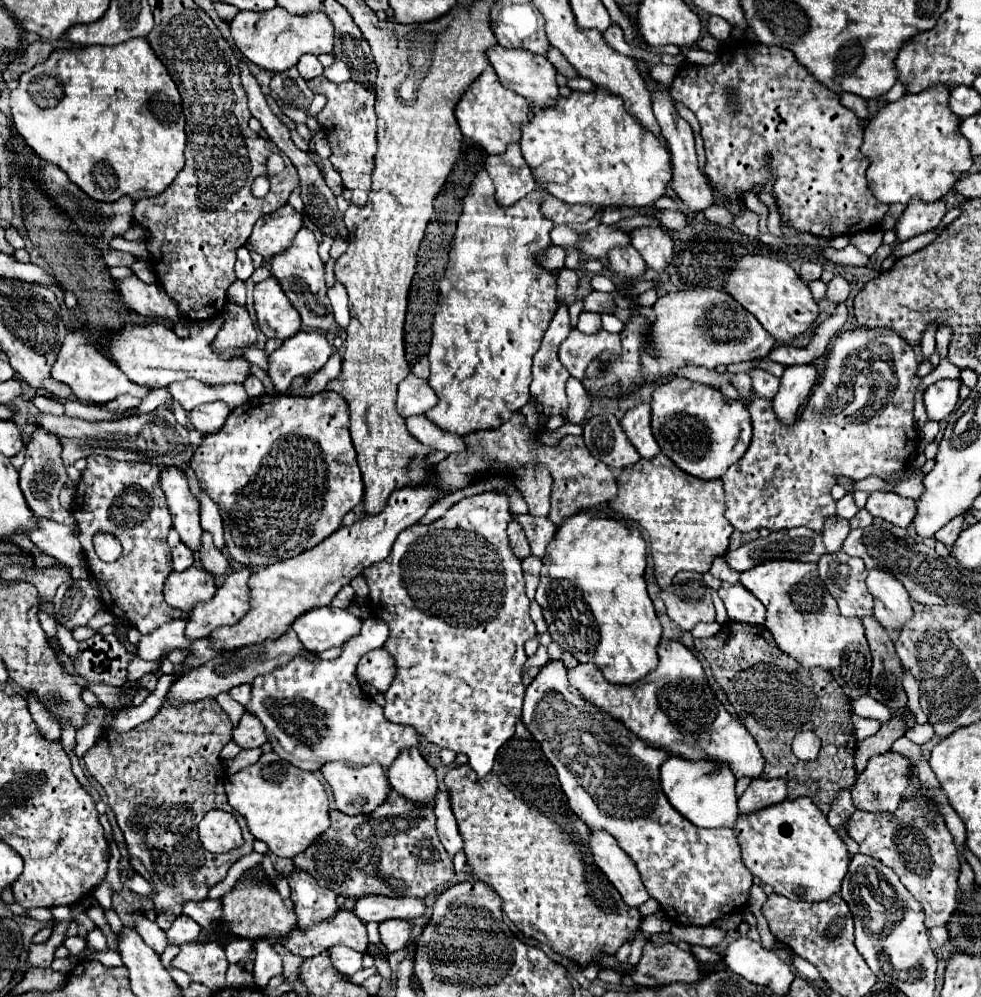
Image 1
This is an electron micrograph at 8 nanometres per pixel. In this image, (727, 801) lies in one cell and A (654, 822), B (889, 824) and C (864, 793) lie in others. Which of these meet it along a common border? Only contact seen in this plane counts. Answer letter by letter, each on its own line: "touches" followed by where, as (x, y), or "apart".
A: touches (680, 812)
B: apart
C: apart

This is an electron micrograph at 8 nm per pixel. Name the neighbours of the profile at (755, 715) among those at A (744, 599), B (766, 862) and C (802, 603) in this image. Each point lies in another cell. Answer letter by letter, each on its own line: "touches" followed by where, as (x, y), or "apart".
A: touches (746, 622)
B: touches (812, 802)
C: touches (804, 667)

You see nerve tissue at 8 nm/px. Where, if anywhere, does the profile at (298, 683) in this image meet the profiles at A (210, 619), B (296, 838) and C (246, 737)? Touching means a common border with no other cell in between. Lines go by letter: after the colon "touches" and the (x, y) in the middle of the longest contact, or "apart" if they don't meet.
A: apart
B: touches (292, 763)
C: touches (260, 722)

